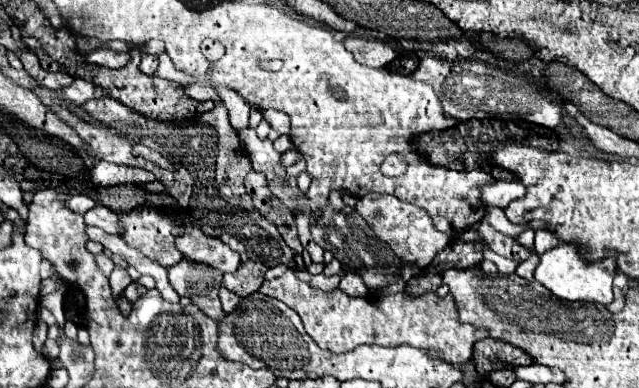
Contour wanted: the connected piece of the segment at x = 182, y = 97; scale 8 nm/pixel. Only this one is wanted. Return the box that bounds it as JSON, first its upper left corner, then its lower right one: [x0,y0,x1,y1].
[101,47,195,121]

